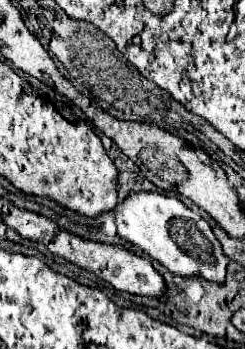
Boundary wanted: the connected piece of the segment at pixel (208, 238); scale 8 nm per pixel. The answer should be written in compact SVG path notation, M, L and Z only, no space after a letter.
M132 191L114 211L116 231L122 239L138 245L146 255L160 261L170 273L182 277L202 277L222 283L226 277L226 255L210 225L180 199L156 191Z

